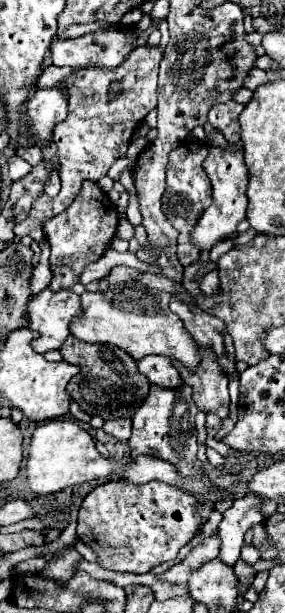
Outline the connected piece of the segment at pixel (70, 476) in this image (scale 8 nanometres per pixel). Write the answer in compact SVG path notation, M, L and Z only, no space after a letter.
M72 420L44 422L42 426L38 426L34 430L34 436L30 442L30 458L26 464L26 472L28 472L28 486L32 488L32 492L44 494L44 496L60 492L60 490L76 486L76 484L82 484L82 482L88 482L88 480L96 480L96 478L102 480L106 476L116 476L116 478L136 482L136 484L160 480L160 482L190 490L198 496L202 496L202 492L204 492L204 486L198 480L182 478L176 472L176 468L172 468L172 464L168 464L160 458L138 456L136 460L128 460L126 464L102 458L94 446L93 437L78 422L72 422Z

